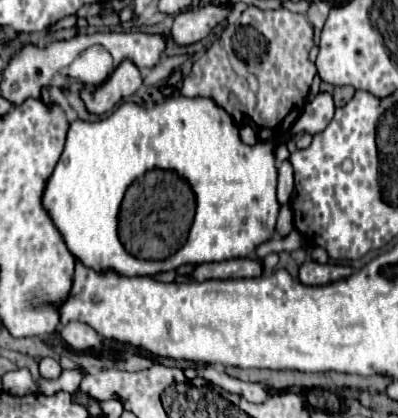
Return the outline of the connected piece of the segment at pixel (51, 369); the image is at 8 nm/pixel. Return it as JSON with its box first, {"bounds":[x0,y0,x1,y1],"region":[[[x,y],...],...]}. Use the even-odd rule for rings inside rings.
{"bounds":[39,358,61,380],"region":[[[41,358],[41,360],[39,360],[39,372],[41,372],[43,378],[53,380],[53,378],[59,378],[61,366],[59,366],[59,362],[53,360],[53,358]]]}

